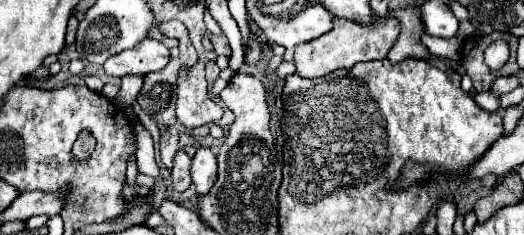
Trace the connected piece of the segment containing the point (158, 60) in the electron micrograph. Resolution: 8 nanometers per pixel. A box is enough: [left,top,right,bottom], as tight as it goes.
[103,39,169,77]

